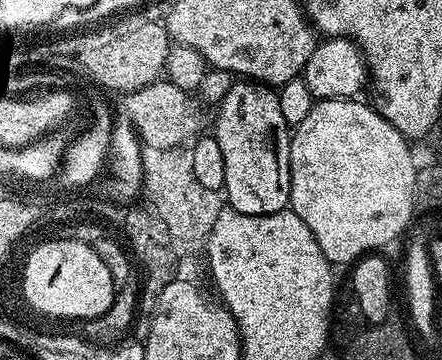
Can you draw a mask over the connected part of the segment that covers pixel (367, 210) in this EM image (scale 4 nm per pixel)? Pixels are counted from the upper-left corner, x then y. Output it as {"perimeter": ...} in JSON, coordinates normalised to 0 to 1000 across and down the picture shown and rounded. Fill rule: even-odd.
{"perimeter":[[[787,272],[783,278],[726,278],[706,286],[699,317],[690,317],[690,328],[665,347],[658,369],[658,414],[654,417],[658,564],[654,578],[656,586],[672,594],[672,606],[681,606],[681,617],[690,617],[690,628],[699,628],[708,661],[717,661],[717,683],[726,683],[726,706],[735,706],[735,717],[751,739],[767,739],[767,733],[794,739],[814,717],[846,703],[851,694],[867,694],[857,689],[871,686],[882,667],[898,664],[919,639],[930,597],[939,600],[943,589],[943,553],[937,544],[943,453],[939,456],[937,439],[930,436],[932,403],[921,381],[910,378],[837,286],[830,286],[833,292],[819,289],[817,281],[819,275],[812,272]]]}

